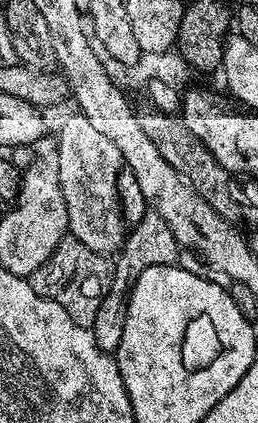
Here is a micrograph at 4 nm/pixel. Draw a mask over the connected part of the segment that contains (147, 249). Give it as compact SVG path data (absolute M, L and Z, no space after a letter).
M148 209L140 221L127 232L127 238L120 247L114 259L114 270L112 272L112 287L106 293L102 305L98 309L98 317L94 317L90 328L94 341L98 341L98 347L103 351L114 353L122 342L122 325L124 314L128 308L128 294L132 286L142 277L145 269L150 265L166 265L176 263L178 259L178 244L174 233L170 231L170 225L158 217L158 213Z

